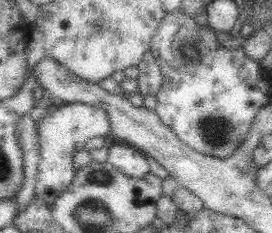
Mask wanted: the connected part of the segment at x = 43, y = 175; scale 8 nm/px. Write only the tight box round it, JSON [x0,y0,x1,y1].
[34,102,109,207]

